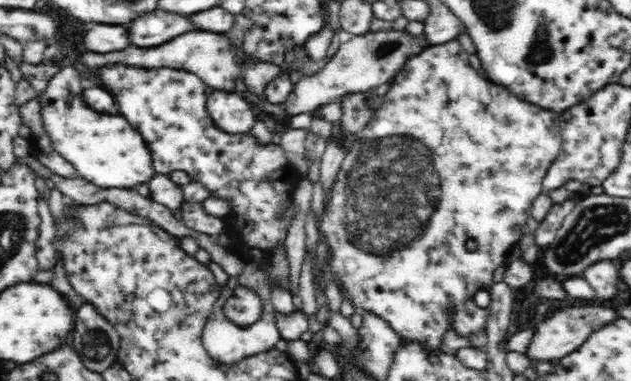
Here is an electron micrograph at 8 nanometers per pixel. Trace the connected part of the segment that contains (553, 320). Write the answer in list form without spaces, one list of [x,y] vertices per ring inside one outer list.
[[[594,304],[571,305],[561,307],[557,311],[551,310],[543,321],[534,327],[535,331],[533,331],[531,343],[527,345],[525,355],[531,362],[551,362],[555,359],[561,359],[569,351],[573,351],[589,335],[589,331],[593,331],[595,327],[605,323],[607,319],[613,319],[615,315],[611,307],[601,307],[601,305]]]

